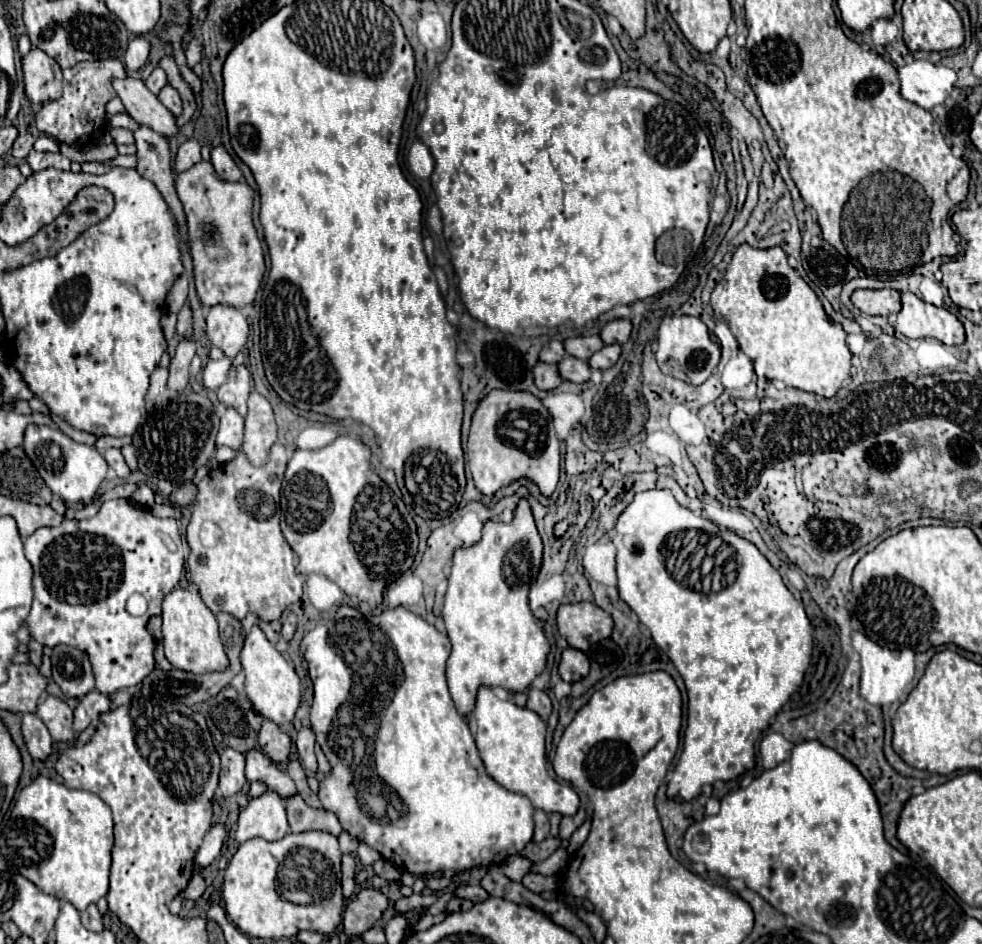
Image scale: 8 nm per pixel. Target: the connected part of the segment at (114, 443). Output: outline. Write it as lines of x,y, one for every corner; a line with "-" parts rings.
101,436
95,444
95,448
99,450
107,450
107,448
121,448
125,444
129,444
129,436
123,436
123,438
115,438
115,436

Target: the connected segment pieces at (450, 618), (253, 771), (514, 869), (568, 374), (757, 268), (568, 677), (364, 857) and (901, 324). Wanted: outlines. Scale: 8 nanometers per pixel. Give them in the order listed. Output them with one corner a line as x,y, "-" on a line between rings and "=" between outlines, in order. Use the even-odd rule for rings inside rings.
525,498
517,502
511,522
487,520
483,524
483,538
477,544
455,550
441,616
453,644
447,660
447,684
463,716
473,710
481,684
523,692
545,668
549,642
527,602
541,562
543,542
=
251,748
247,754
245,754
245,776
249,782
253,780
263,780
271,790
275,790
277,794
281,794
283,798
295,794
295,784
293,780
289,778
287,772
281,772
273,762
267,760
267,756
257,750
257,748
=
513,854
505,860
503,864
503,872
507,878
511,878
513,882
521,882
521,878
533,868
533,862
525,856
519,856
519,854
=
565,356
559,364
559,376
563,380
569,380
569,382
587,382
589,376
591,376
591,368
587,362
583,360
577,360
573,356
=
741,244
727,266
723,280
711,292
711,306
723,316
723,320
727,320
733,336
739,342
739,348
753,360
757,377
767,377
770,381
777,378
787,386
825,398
835,396
835,392
849,378
851,352
845,344
845,332
841,324
833,322
825,314
817,294
803,278
793,272
793,268
787,264
787,254
781,248
759,250
749,244
=
565,648
559,662
559,676
565,682
577,682
589,674
589,660
581,650
=
365,842
359,844
359,848
357,848
357,856
359,856
359,860
361,860
365,866
371,866
373,862
377,862
377,860
381,858
381,854
379,854
377,850
373,850
371,846
367,846
=
913,292
901,294
901,312
895,330
907,338
937,338
943,344
961,344
965,340
963,324
945,308
923,302

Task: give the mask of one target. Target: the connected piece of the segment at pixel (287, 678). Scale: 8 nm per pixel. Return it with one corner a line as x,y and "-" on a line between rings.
257,624
247,634
239,658
241,658
243,672
245,672
245,692
249,700
253,702
255,712
259,712
263,718
273,720
279,726
291,722
301,702
299,676
295,674
293,666
289,666
287,660
275,650
275,646
267,640
267,636

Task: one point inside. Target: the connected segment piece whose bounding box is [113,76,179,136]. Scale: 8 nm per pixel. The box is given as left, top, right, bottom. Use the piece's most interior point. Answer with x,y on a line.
140,104

